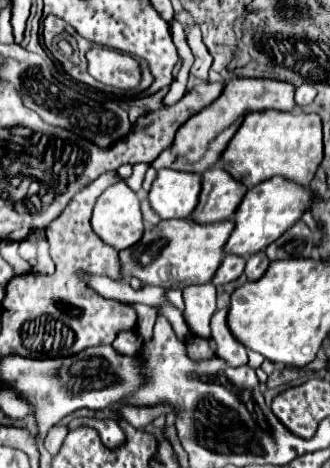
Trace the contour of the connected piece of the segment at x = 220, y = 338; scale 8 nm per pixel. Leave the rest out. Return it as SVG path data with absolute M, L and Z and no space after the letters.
M228 308L216 310L212 316L212 322L210 322L210 328L212 328L212 338L218 344L216 356L224 358L228 362L228 366L236 368L236 366L248 364L248 356L246 356L246 348L232 336L226 316L228 316Z

